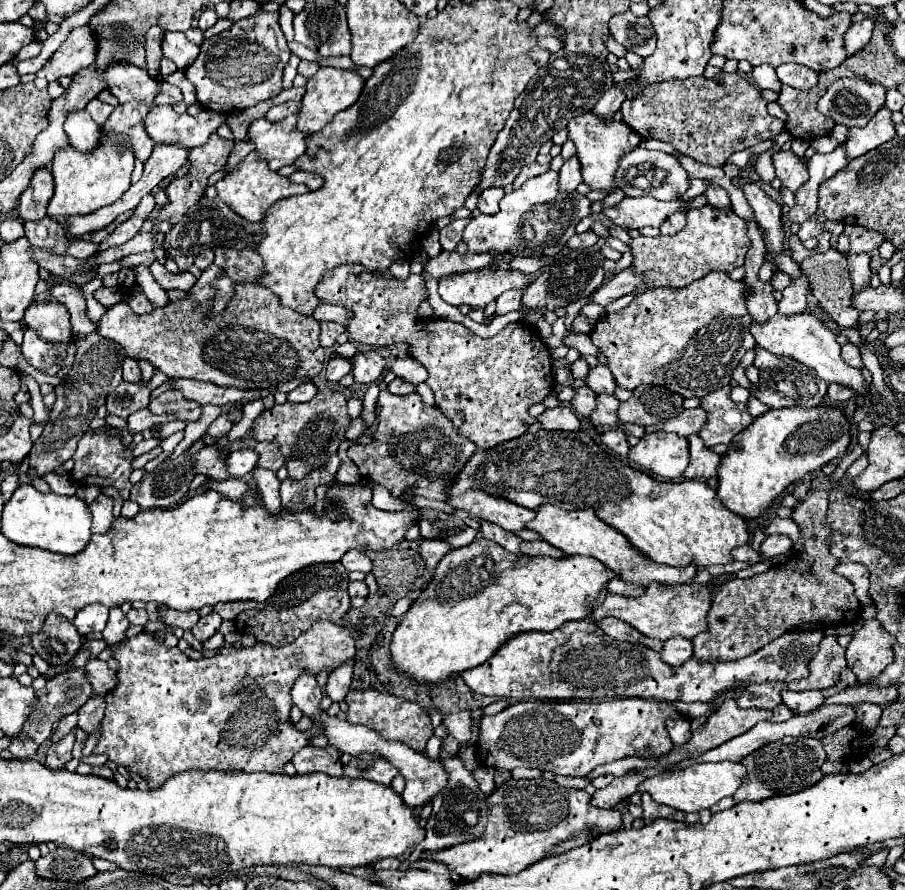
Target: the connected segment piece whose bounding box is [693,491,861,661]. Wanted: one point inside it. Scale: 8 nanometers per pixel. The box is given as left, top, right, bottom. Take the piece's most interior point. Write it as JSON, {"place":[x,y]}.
{"place":[805,593]}

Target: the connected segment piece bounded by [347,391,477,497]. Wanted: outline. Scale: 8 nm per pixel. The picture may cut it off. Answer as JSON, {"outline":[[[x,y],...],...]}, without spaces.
{"outline":[[[381,391],[377,399],[377,429],[371,437],[373,441],[369,445],[349,447],[347,455],[359,467],[363,479],[387,487],[395,497],[413,489],[421,479],[441,481],[451,475],[453,483],[477,449],[467,437],[459,437],[457,429],[439,407],[425,407],[417,393],[399,397]]]}

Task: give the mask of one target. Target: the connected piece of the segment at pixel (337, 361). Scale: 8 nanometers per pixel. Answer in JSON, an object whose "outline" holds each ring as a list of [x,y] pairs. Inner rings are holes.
{"outline":[[[343,357],[329,359],[329,363],[325,367],[325,377],[329,381],[341,381],[349,373],[351,373],[351,363],[349,363],[349,359],[343,359]]]}

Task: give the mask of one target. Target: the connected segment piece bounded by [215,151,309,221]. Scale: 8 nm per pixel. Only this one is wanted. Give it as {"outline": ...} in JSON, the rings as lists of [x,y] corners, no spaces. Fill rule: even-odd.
{"outline":[[[251,151],[227,177],[219,179],[215,183],[217,187],[217,193],[219,197],[237,213],[241,215],[243,219],[247,221],[263,221],[263,217],[267,215],[267,209],[279,201],[279,199],[285,199],[285,197],[293,197],[293,195],[301,195],[301,193],[307,193],[307,185],[297,185],[297,183],[291,183],[289,177],[281,177],[277,171],[271,171],[269,165],[261,159],[261,157],[255,157],[255,153]]]}

